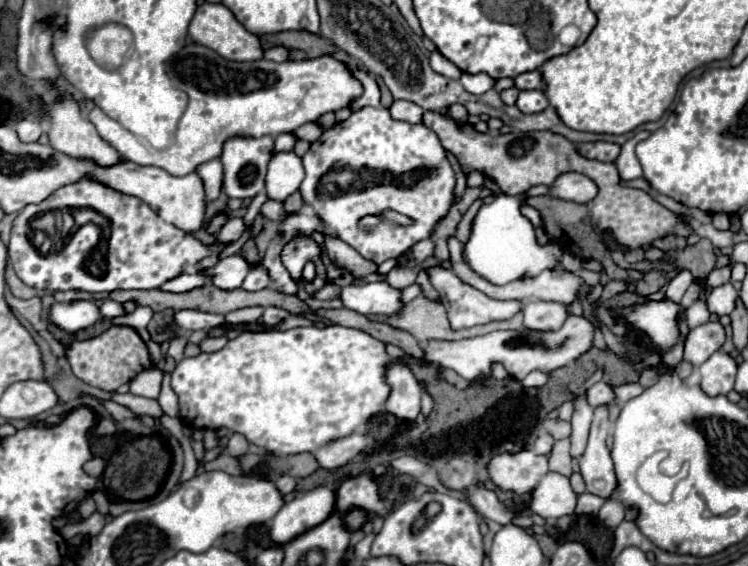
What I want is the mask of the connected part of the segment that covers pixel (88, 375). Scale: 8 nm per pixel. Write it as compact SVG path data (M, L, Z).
M111 326L97 338L71 342L69 346L65 346L65 360L79 380L107 392L117 390L121 384L129 384L139 372L153 368L147 344L137 334L137 330L129 326Z

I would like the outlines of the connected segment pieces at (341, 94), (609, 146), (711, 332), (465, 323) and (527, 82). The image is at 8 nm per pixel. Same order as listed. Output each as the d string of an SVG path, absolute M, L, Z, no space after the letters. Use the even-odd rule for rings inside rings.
M187 44L171 60L167 60L165 70L175 88L187 92L189 96L187 110L179 120L171 146L153 150L151 142L131 134L97 106L89 112L89 120L95 124L99 136L123 158L141 166L163 168L173 176L191 174L197 166L219 158L223 142L231 136L255 138L271 134L275 138L283 132L293 132L307 122L315 122L327 112L337 112L339 108L349 106L349 102L361 94L361 84L351 76L343 62L331 56L301 62L287 60L281 64L255 60L249 64L225 60L201 44Z
M587 142L579 146L579 152L585 158L593 158L593 160L603 160L603 162L613 162L617 160L621 146L613 144L613 142Z
M705 322L693 330L689 330L685 338L685 354L683 358L691 362L695 368L701 366L713 352L717 352L725 342L725 330L719 322Z
M431 266L431 268L427 268L427 274L429 274L429 280L431 280L433 288L441 296L443 306L447 308L449 322L451 322L453 330L471 328L471 326L479 326L479 324L489 324L493 320L511 320L511 316L515 316L515 312L523 310L523 304L519 300L493 300L493 298L485 296L483 292L463 284L449 268Z
M523 72L523 76L515 76L513 82L519 90L543 90L541 72Z

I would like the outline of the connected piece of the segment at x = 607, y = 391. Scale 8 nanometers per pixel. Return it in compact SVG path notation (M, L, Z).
M597 382L595 386L589 386L587 390L587 402L597 408L597 406L611 406L617 400L613 388L605 382Z

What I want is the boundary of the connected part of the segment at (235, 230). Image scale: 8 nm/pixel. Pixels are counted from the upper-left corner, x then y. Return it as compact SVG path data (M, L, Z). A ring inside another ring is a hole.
M231 218L219 232L219 236L215 238L217 242L223 242L223 244L229 244L229 242L237 242L243 234L247 232L247 226L243 222L243 218Z

